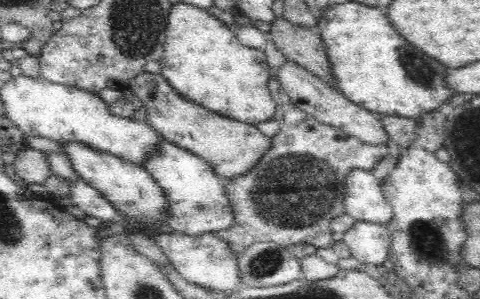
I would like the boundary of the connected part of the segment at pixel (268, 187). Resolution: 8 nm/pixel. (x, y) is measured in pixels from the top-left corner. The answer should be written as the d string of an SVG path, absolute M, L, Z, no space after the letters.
M269 68L268 73L270 74L267 80L268 89L276 102L272 119L279 123L279 132L271 138L271 148L251 166L251 170L235 178L222 179L225 197L233 209L233 224L226 229L215 231L213 236L227 241L231 253L235 255L241 254L251 243L263 241L271 241L286 248L293 247L299 242L309 245L310 249L331 248L334 241L330 222L339 214L345 213L343 180L349 174L349 170L354 168L371 170L379 159L388 154L387 147L367 144L343 130L319 122L291 102L275 70Z

